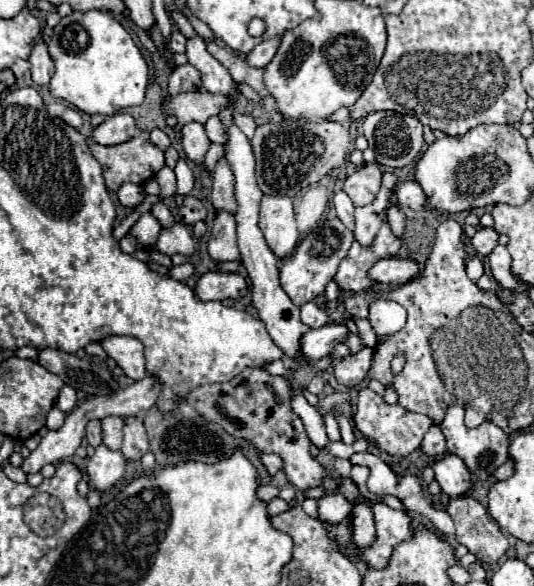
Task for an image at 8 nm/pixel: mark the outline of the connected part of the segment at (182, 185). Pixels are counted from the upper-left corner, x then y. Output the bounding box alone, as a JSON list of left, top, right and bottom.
[174,160,194,200]

